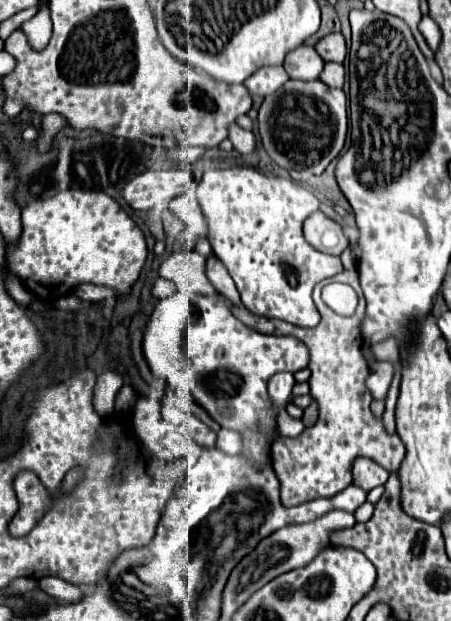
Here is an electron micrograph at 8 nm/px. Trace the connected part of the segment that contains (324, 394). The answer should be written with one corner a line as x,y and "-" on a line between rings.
354,269
342,271
336,275
336,281
350,283
354,291
358,293
360,301
358,301
356,313
352,317
342,317
334,313
320,297
322,287
326,285
326,281
322,281
314,289
314,301
322,315
320,323
314,329
302,329
290,323
284,323
280,319
258,317
244,307
232,309
234,317
238,317
244,325
268,335
292,335
304,341
310,351
308,367
312,371
312,377
308,383
310,383
310,395
316,397
320,405
318,423
294,439
280,437
272,445
272,465
280,479
282,503
286,507
300,505
318,497
334,497
336,493
346,489
352,483
352,473
350,473
352,461
360,455
374,459
378,465
382,465
390,473
398,471
406,455
406,447
402,439
396,433
390,435
384,429
382,419
376,419
370,411
372,393
366,391
366,379
368,379
370,367
362,355
362,331
360,331
360,323
366,311
366,299
358,281
358,273

